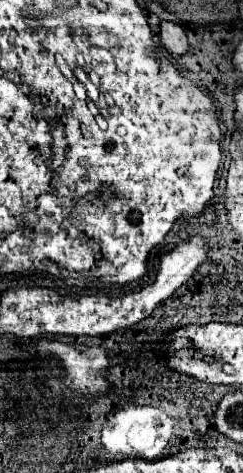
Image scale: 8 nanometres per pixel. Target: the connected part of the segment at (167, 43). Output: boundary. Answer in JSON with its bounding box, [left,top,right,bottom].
[161,23,189,55]

